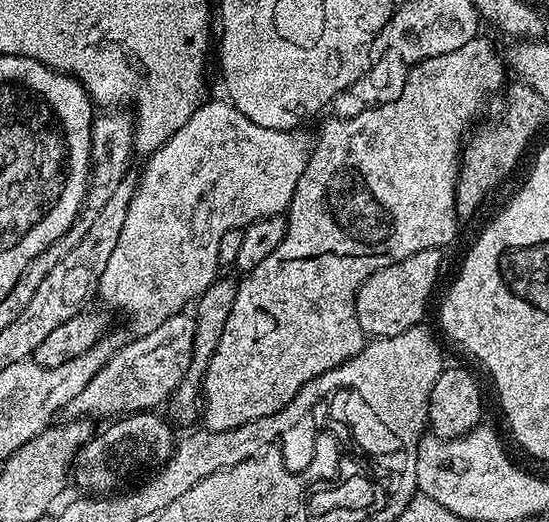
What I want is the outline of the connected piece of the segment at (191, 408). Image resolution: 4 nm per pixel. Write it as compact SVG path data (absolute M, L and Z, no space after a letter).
M221 277L212 282L206 292L202 292L194 303L194 348L192 349L192 359L190 368L186 376L178 384L178 388L166 403L168 409L167 417L171 419L177 427L188 426L192 421L199 419L202 414L202 387L204 384L204 370L210 364L210 356L216 354L218 340L222 340L222 328L226 328L226 320L230 320L230 311L234 308L234 296L236 295L237 283L230 279Z

